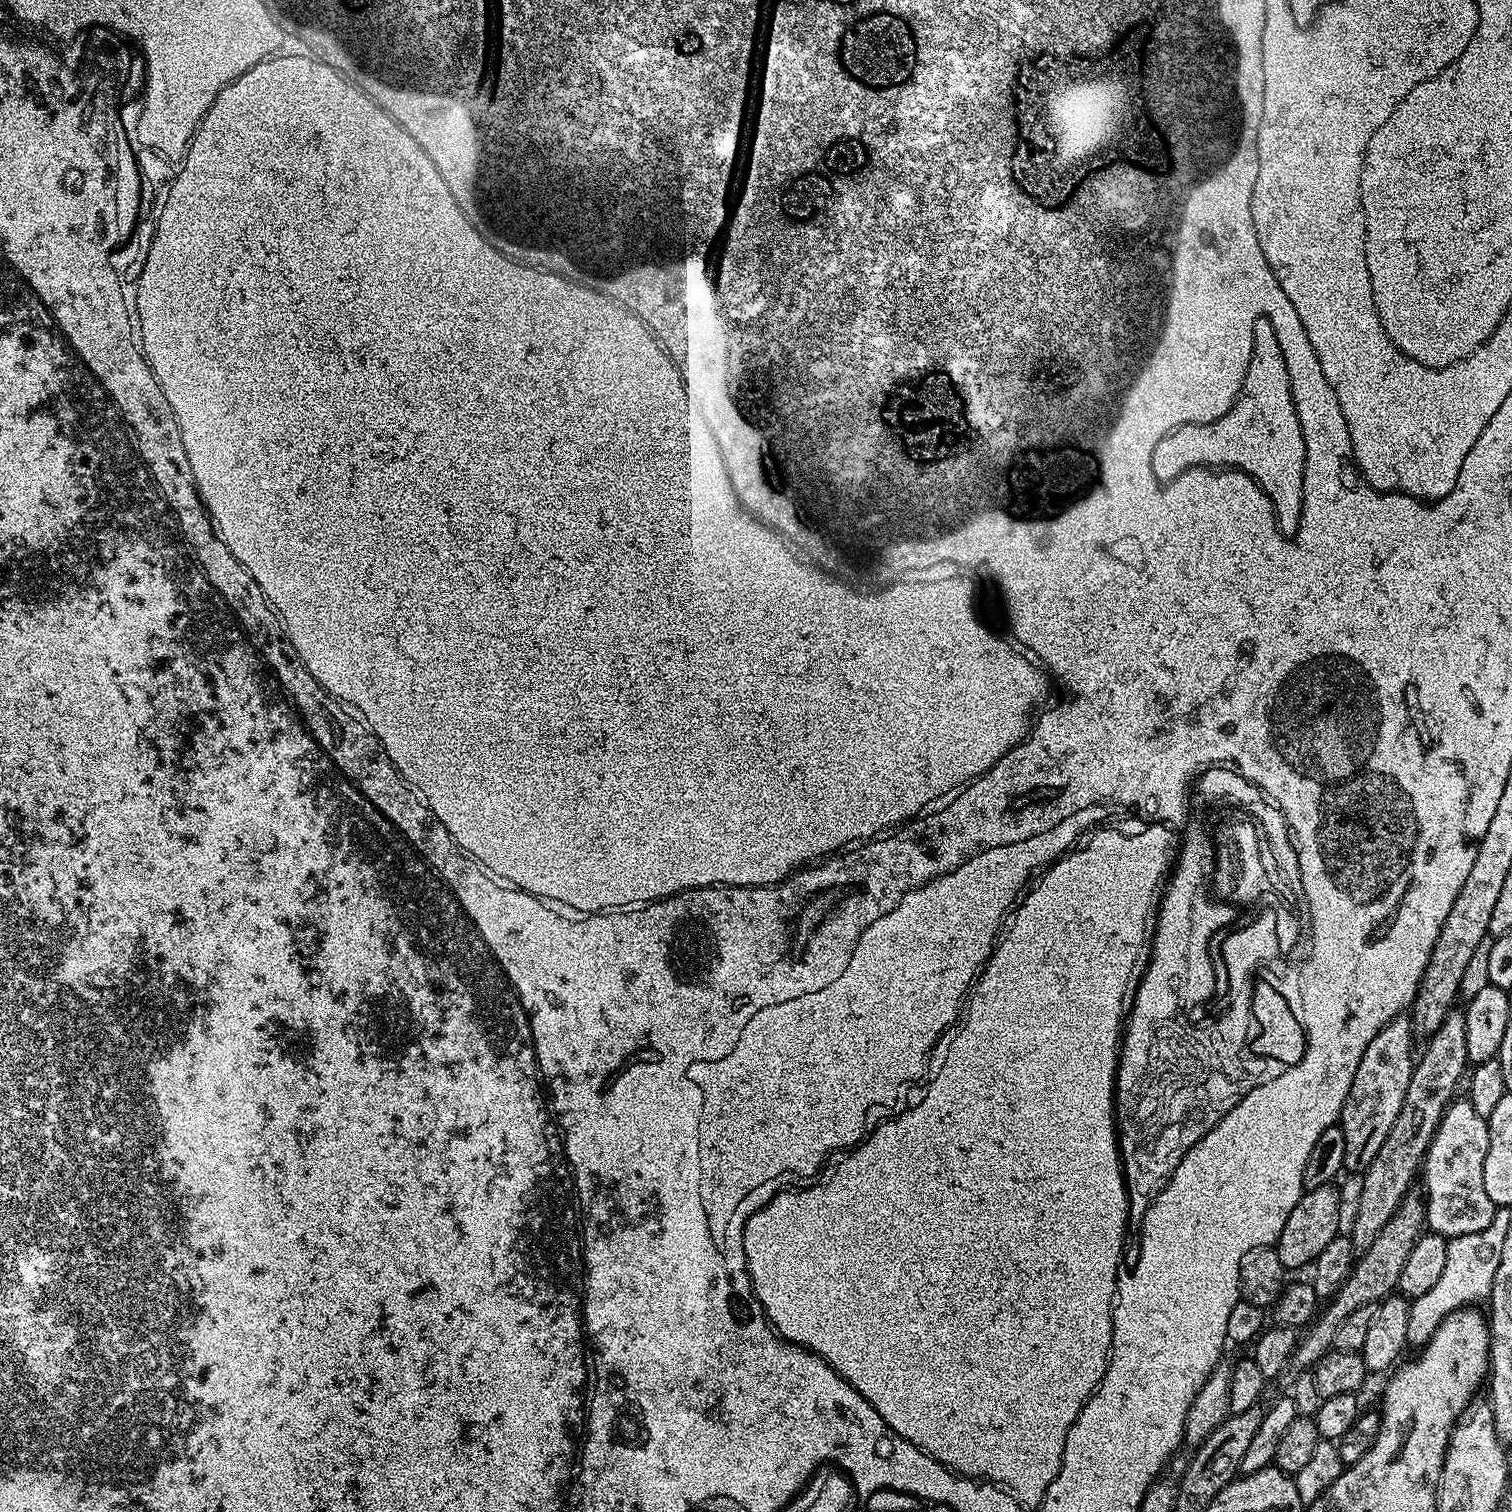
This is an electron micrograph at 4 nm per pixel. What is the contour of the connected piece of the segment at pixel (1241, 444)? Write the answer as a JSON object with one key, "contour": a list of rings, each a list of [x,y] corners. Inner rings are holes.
{"contour":[[[1259,316],[1254,322],[1254,350],[1248,353],[1248,369],[1242,378],[1240,392],[1232,407],[1221,411],[1205,424],[1183,424],[1158,442],[1152,451],[1152,473],[1161,482],[1177,480],[1191,468],[1219,468],[1245,472],[1251,480],[1259,484],[1262,491],[1272,500],[1276,512],[1276,526],[1291,538],[1300,529],[1302,518],[1302,482],[1306,466],[1306,446],[1302,438],[1302,426],[1296,413],[1296,397],[1290,386],[1288,360],[1282,354],[1280,333],[1265,316]]]}

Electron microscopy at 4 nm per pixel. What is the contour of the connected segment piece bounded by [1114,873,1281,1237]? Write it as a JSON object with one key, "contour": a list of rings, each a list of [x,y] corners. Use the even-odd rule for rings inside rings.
{"contour":[[[1205,873],[1200,875],[1200,885],[1194,890],[1192,908],[1180,908],[1180,912],[1188,916],[1188,944],[1180,944],[1180,953],[1168,952],[1168,980],[1164,980],[1164,976],[1156,976],[1156,980],[1152,980],[1151,970],[1145,967],[1130,1000],[1114,1089],[1120,1158],[1124,1169],[1124,1184],[1128,1188],[1129,1237],[1141,1235],[1145,1209],[1165,1191],[1162,1180],[1171,1177],[1183,1165],[1184,1155],[1199,1144],[1203,1136],[1208,1135],[1208,1131],[1215,1128],[1216,1123],[1223,1120],[1224,1115],[1232,1112],[1240,1102],[1236,1092],[1228,1092],[1228,1080],[1224,1080],[1224,1076],[1244,1076],[1240,1092],[1247,1096],[1251,1088],[1257,1087],[1265,1079],[1264,1071],[1274,1056],[1272,1051],[1258,1045],[1276,1046],[1280,1042],[1279,1029],[1269,1028],[1265,1023],[1260,1021],[1259,1024],[1256,1021],[1252,1013],[1254,992],[1251,988],[1244,991],[1242,998],[1216,1000],[1212,1008],[1208,1008],[1208,1003],[1218,996],[1218,989],[1212,984],[1212,964],[1208,964],[1208,956],[1204,956],[1204,940],[1212,940],[1212,936],[1216,936],[1216,928],[1220,928],[1220,924],[1228,924],[1228,916],[1232,916],[1228,904],[1220,904],[1220,900],[1224,900],[1224,896],[1216,892],[1216,884],[1208,884]],[[1196,1052],[1204,1052],[1204,1056],[1208,1056],[1208,1064],[1212,1064],[1220,1076],[1196,1076]]]}

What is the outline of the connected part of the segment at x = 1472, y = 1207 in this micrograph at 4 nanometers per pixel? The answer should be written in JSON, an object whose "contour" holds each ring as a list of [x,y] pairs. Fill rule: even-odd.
{"contour":[[[1466,1098],[1453,1099],[1444,1117],[1440,1119],[1438,1130],[1428,1147],[1422,1165],[1422,1180],[1424,1176],[1424,1219],[1427,1227],[1439,1236],[1451,1238],[1462,1234],[1478,1234],[1478,1230],[1486,1230],[1494,1218],[1498,1205],[1490,1202],[1490,1194],[1486,1194],[1486,1150],[1490,1146],[1488,1122],[1485,1116],[1478,1114],[1474,1106]]]}

